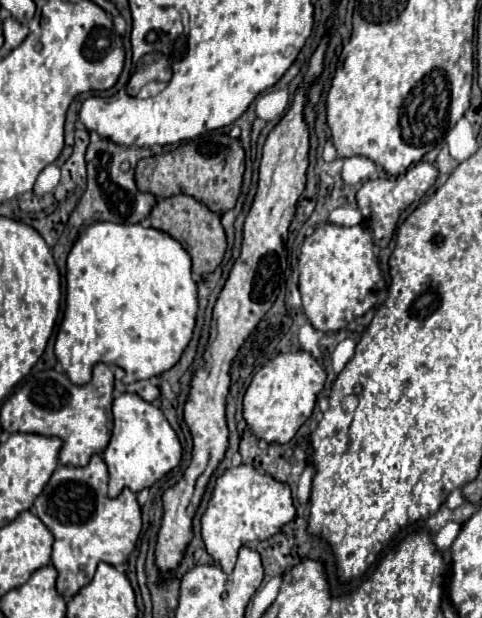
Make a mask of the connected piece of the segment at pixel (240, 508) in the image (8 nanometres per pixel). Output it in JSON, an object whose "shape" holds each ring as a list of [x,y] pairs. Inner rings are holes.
{"shape":[[[241,464],[237,468],[225,470],[225,474],[217,478],[213,496],[201,518],[201,526],[203,526],[201,534],[207,552],[221,566],[221,570],[229,574],[233,572],[237,552],[241,546],[253,540],[271,538],[287,522],[291,522],[293,516],[295,516],[295,506],[289,486],[273,480],[267,474],[259,474],[253,466]]]}

